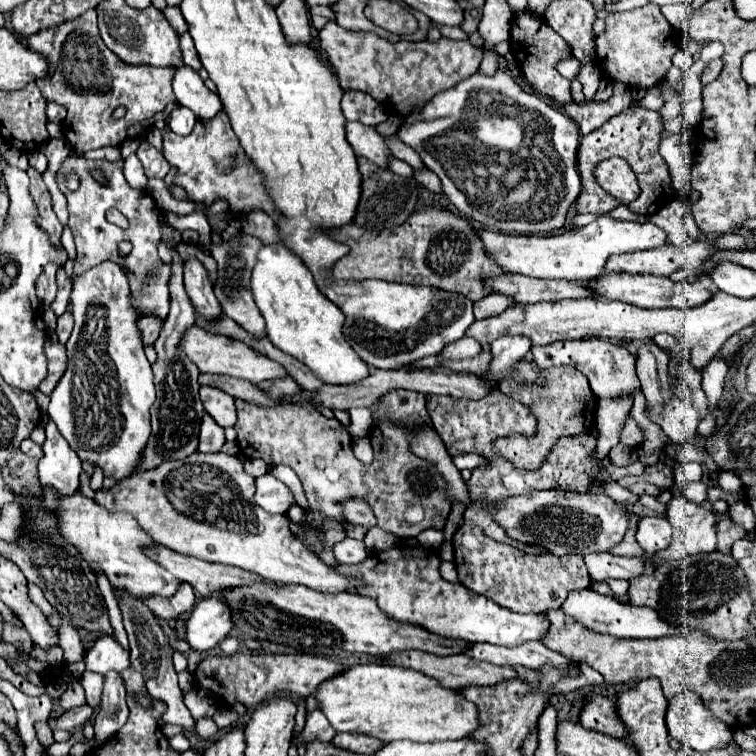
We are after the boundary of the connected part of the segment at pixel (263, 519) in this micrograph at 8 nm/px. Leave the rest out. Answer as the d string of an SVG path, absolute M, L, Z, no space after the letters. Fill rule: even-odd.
M193 452L183 460L163 462L155 470L129 476L127 480L121 480L113 488L99 488L95 490L95 500L99 506L107 510L131 514L141 524L141 528L153 538L155 544L173 548L175 552L195 556L207 562L237 566L247 572L255 572L271 582L303 584L321 592L349 592L355 588L357 580L341 576L335 568L327 568L291 534L287 518L281 514L269 514L263 508L259 508L253 500L253 494L255 494L255 478L243 470L243 462L239 458L223 452L215 454ZM173 502L185 502L185 514L177 510Z

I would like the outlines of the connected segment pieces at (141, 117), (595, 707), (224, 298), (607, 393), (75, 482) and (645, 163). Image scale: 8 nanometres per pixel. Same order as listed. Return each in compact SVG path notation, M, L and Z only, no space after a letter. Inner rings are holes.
M95 10L29 36L27 48L43 54L49 64L49 74L37 80L37 86L47 102L57 102L67 110L63 132L75 152L85 154L105 146L119 146L127 138L139 138L149 126L155 126L157 120L167 120L177 108L175 94L171 92L175 68L125 64L103 44ZM117 106L127 108L121 120L113 118Z
M589 692L581 708L579 724L587 730L597 730L613 738L625 738L625 726L615 714L615 704L601 694Z
M239 234L225 244L213 244L211 254L217 262L217 280L215 280L215 296L223 308L223 314L233 318L241 328L245 328L253 338L265 338L263 316L259 308L255 308L255 300L251 296L251 268L255 266L257 254L263 248L263 242L249 234Z
M587 338L587 340L563 340L547 346L533 346L533 360L539 368L551 368L551 366L563 366L573 364L579 368L595 394L595 398L621 398L621 396L635 396L635 392L641 390L639 378L637 378L637 356L631 354L625 346L613 344L609 340L601 338Z
M55 422L45 426L47 440L43 442L43 458L39 460L39 482L53 486L59 494L73 494L79 488L81 460L71 452L67 440L63 440Z
M627 108L627 112L621 112L605 122L605 126L597 128L589 136L581 138L581 148L579 148L579 170L581 170L581 182L583 182L583 192L577 200L577 212L579 214L605 214L611 208L617 206L617 200L603 192L599 184L593 180L593 166L599 164L605 158L611 156L621 156L625 158L631 168L637 174L641 194L637 200L629 204L631 212L637 212L641 216L651 216L659 212L663 206L675 200L675 188L671 182L671 174L667 168L667 162L659 154L659 142L661 142L661 130L663 130L663 118L659 112L653 110L643 110L643 108Z

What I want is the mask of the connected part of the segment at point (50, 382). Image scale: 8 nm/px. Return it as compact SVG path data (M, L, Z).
M47 340L45 354L47 354L47 376L45 376L43 384L39 384L39 390L43 394L51 396L53 388L57 386L59 378L63 376L63 372L67 368L67 356L65 356L63 344L59 344L57 340Z

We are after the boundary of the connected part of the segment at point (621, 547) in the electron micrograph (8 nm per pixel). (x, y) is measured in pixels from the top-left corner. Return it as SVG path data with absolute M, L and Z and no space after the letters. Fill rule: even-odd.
M633 520L633 522L631 522L631 526L629 526L629 530L627 530L625 538L623 538L615 548L611 548L611 552L613 552L613 554L627 556L627 558L639 558L641 554L645 554L645 552L639 548L637 540L635 540L635 528L637 528L637 520Z

